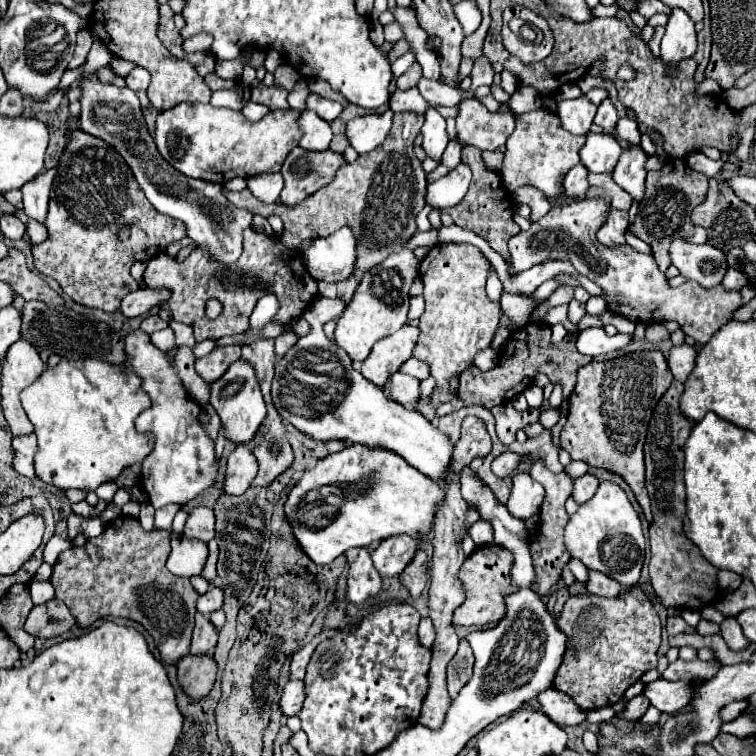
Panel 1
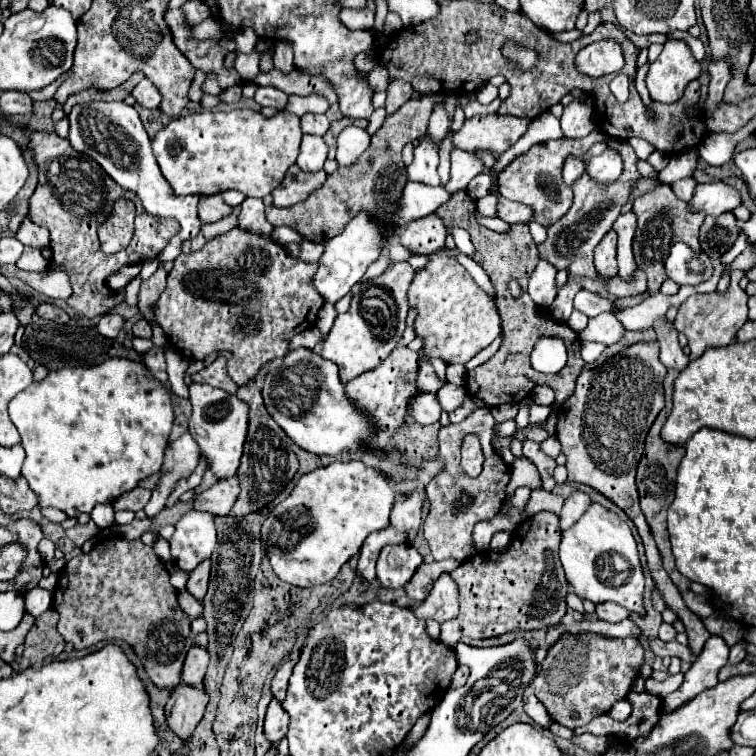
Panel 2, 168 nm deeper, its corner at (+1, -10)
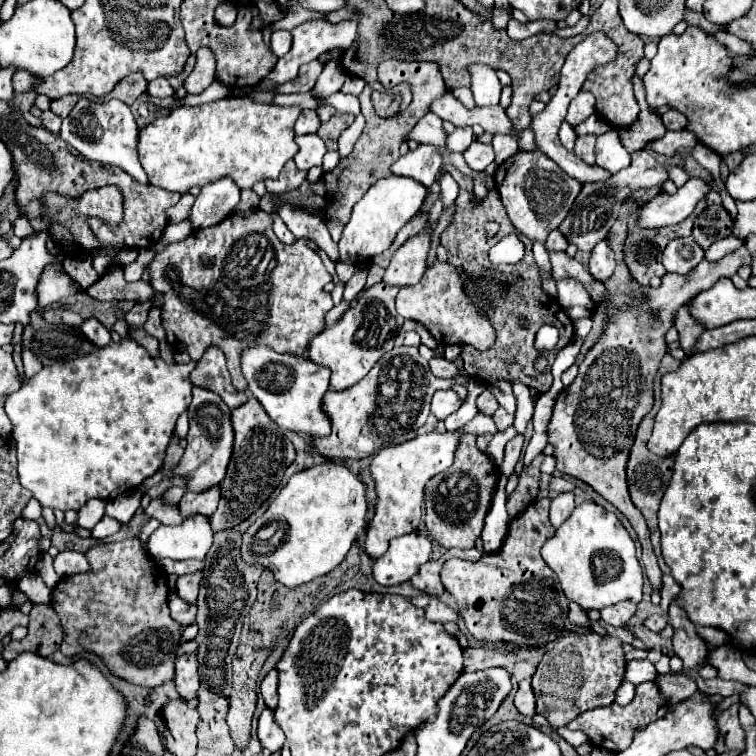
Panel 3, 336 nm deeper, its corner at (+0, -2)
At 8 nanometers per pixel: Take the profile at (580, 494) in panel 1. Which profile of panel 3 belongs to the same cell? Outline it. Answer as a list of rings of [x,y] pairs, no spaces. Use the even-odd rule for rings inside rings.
[[[569,491],[569,493],[559,493],[557,497],[553,497],[551,501],[551,523],[555,527],[559,527],[575,509],[575,495]]]

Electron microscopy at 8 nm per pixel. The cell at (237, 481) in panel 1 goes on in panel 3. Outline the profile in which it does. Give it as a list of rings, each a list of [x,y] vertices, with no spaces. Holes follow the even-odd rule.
[[[219,485],[209,487],[207,491],[199,491],[199,493],[185,491],[183,499],[179,501],[179,509],[181,509],[183,517],[195,515],[195,513],[203,513],[203,515],[211,517],[215,513],[217,503],[219,503]]]

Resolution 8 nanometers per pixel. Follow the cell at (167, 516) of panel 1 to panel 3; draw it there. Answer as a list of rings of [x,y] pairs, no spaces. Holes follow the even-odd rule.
[[[103,517],[93,529],[91,529],[91,535],[95,539],[105,539],[109,535],[115,535],[119,529],[121,529],[123,523],[119,523],[117,519],[111,519],[111,517]]]

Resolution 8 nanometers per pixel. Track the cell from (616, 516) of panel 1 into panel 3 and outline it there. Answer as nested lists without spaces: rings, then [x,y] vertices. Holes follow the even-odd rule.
[[[593,501],[575,507],[571,517],[543,545],[541,555],[557,573],[565,595],[585,611],[601,611],[619,601],[639,603],[643,597],[643,569],[633,539],[613,511]]]

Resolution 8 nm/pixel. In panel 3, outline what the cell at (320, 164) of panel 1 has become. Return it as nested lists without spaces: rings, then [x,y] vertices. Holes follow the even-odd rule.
[[[289,161],[283,167],[279,179],[267,179],[265,185],[267,185],[267,191],[269,193],[279,193],[281,195],[281,193],[287,193],[287,191],[297,189],[305,181],[305,177],[307,177],[307,173],[305,171],[299,171],[295,167],[295,161]]]

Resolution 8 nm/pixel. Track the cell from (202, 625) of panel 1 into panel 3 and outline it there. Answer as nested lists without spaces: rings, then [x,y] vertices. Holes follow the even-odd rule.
[[[185,653],[181,657],[177,657],[175,663],[177,671],[175,671],[175,683],[177,683],[177,693],[183,699],[193,699],[197,695],[199,689],[199,661],[193,653]]]

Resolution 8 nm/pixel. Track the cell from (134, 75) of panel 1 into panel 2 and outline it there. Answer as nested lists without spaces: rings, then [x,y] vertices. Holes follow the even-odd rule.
[[[142,79],[142,81],[134,87],[132,95],[134,95],[134,99],[136,99],[142,107],[146,107],[146,109],[158,109],[158,107],[160,107],[160,101],[162,101],[160,91],[158,91],[148,79]]]

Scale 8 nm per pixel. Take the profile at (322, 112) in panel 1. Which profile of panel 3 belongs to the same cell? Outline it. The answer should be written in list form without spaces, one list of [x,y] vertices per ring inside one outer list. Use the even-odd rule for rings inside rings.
[[[305,109],[305,111],[299,115],[297,123],[295,123],[295,135],[317,133],[319,125],[321,125],[321,119],[319,119],[317,111],[313,111],[313,109]]]

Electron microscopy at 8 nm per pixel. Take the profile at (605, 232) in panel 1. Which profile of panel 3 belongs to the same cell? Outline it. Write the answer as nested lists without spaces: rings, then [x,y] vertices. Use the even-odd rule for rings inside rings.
[[[603,239],[591,251],[589,271],[597,281],[605,281],[613,275],[613,269],[615,269],[615,255],[609,247],[609,239]]]

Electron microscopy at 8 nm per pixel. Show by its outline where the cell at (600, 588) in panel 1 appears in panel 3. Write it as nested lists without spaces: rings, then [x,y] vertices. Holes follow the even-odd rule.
[[[621,601],[621,603],[615,603],[611,607],[605,607],[601,611],[601,619],[613,627],[623,627],[631,615],[635,613],[635,603],[627,603],[627,601]]]

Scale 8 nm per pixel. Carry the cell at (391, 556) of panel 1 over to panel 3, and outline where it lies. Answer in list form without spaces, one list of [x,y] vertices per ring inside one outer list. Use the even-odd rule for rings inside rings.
[[[425,533],[395,537],[385,555],[373,565],[373,577],[381,585],[399,585],[409,581],[431,557],[431,541]]]

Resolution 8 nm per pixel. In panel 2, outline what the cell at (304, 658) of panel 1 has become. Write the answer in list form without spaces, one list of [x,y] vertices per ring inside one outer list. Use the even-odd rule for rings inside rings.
[[[298,659],[284,661],[282,667],[276,671],[276,675],[274,675],[274,679],[272,679],[272,685],[270,685],[274,699],[282,701],[282,699],[286,697],[286,683],[288,683],[288,679],[290,679],[290,671],[292,671],[292,667],[294,667],[296,661],[298,661]]]

